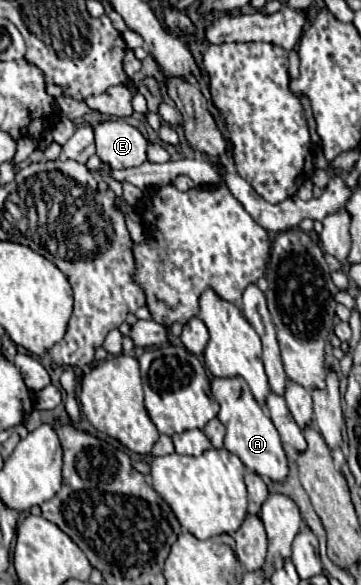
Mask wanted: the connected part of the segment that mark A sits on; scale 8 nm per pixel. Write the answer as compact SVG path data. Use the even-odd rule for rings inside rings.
M213 378L211 380L211 392L215 392L215 400L219 402L219 420L225 424L225 448L233 454L237 454L247 470L269 476L273 482L285 482L289 474L289 464L285 458L285 450L281 444L281 438L267 416L267 412L255 402L251 396L251 390L247 388L247 382L243 378Z

